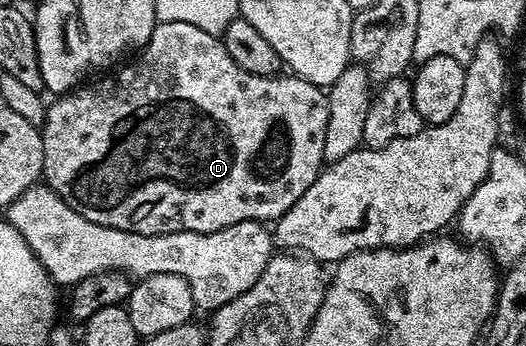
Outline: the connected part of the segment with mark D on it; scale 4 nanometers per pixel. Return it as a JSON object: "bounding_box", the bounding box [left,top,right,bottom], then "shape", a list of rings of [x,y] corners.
{"bounding_box":[41,21,329,235],"shape":[[[186,21],[156,22],[149,41],[138,52],[137,58],[139,60],[128,67],[120,66],[120,71],[108,79],[96,78],[91,81],[96,83],[88,82],[74,91],[68,91],[66,95],[58,96],[55,104],[52,102],[47,109],[41,128],[45,153],[42,178],[46,186],[53,188],[57,197],[69,205],[69,209],[81,213],[85,221],[138,235],[164,235],[178,231],[213,233],[241,221],[257,221],[267,225],[280,219],[323,170],[325,125],[329,121],[329,105],[324,88],[313,85],[307,79],[300,79],[294,73],[276,73],[269,77],[245,73],[245,69],[241,69],[241,65],[229,57],[220,36],[205,33],[205,29],[197,29],[197,25],[188,25]]]}

